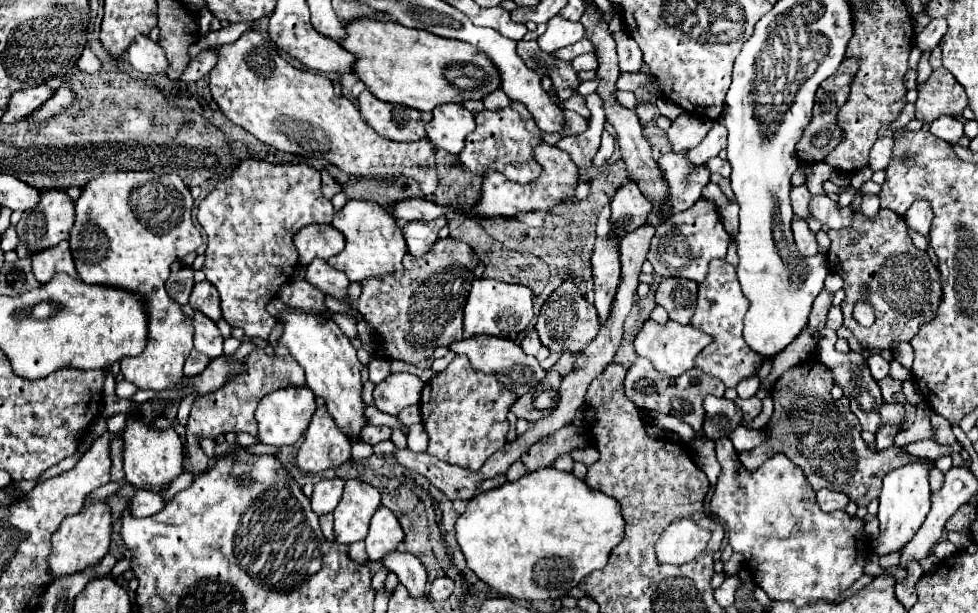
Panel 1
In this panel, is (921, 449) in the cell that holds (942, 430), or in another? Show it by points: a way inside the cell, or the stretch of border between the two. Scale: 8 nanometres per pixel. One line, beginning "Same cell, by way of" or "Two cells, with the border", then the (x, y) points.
Two cells, with the border (934, 439), (936, 443), (946, 446), (954, 445), (957, 442)

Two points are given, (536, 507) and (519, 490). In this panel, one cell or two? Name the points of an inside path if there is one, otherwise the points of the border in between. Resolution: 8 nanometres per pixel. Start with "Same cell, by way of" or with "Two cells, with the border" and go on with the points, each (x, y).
Same cell, by way of (527, 500)

